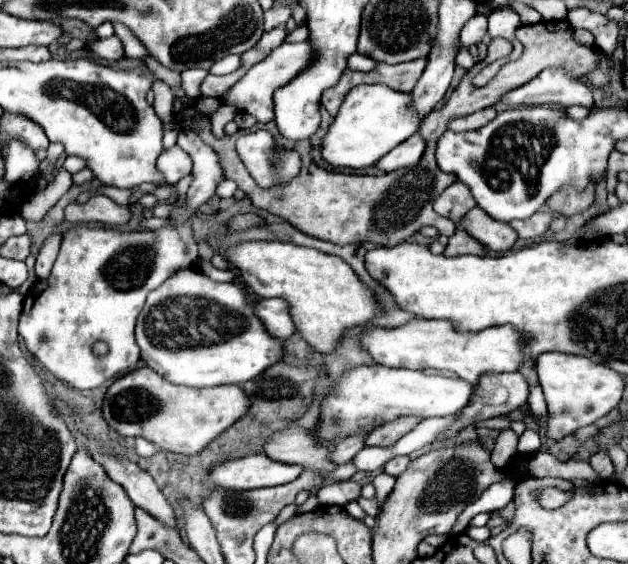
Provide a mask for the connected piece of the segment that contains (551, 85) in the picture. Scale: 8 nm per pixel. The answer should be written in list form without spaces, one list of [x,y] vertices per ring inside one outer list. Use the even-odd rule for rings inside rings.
[[[546,68],[538,74],[538,78],[520,86],[518,90],[510,90],[502,98],[506,106],[532,106],[532,104],[558,104],[562,108],[580,104],[592,106],[590,88],[574,76],[568,76],[564,68]]]

